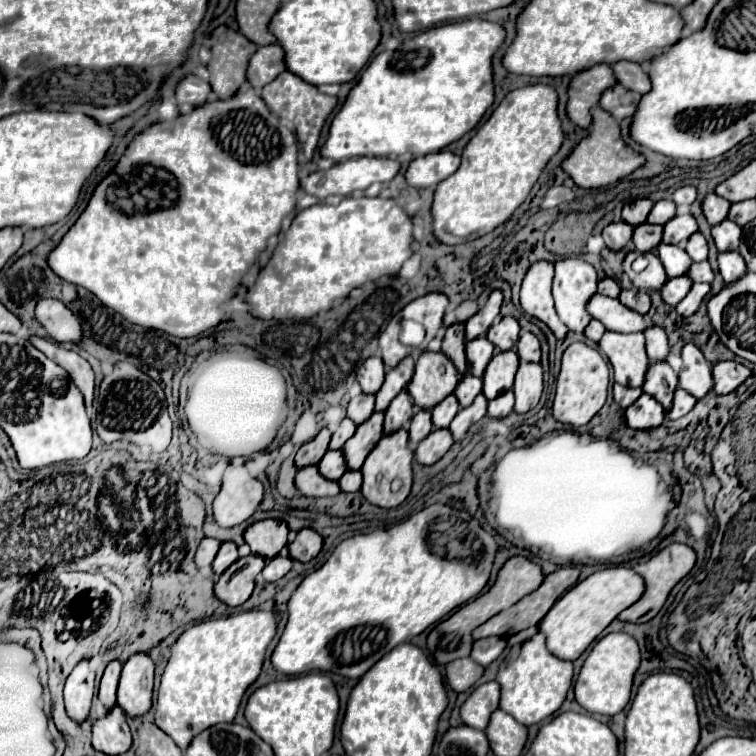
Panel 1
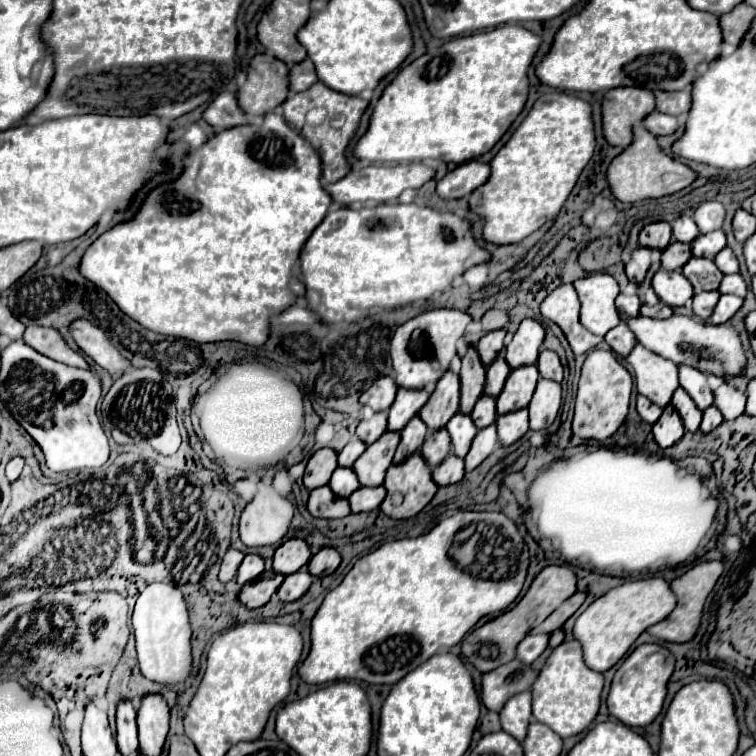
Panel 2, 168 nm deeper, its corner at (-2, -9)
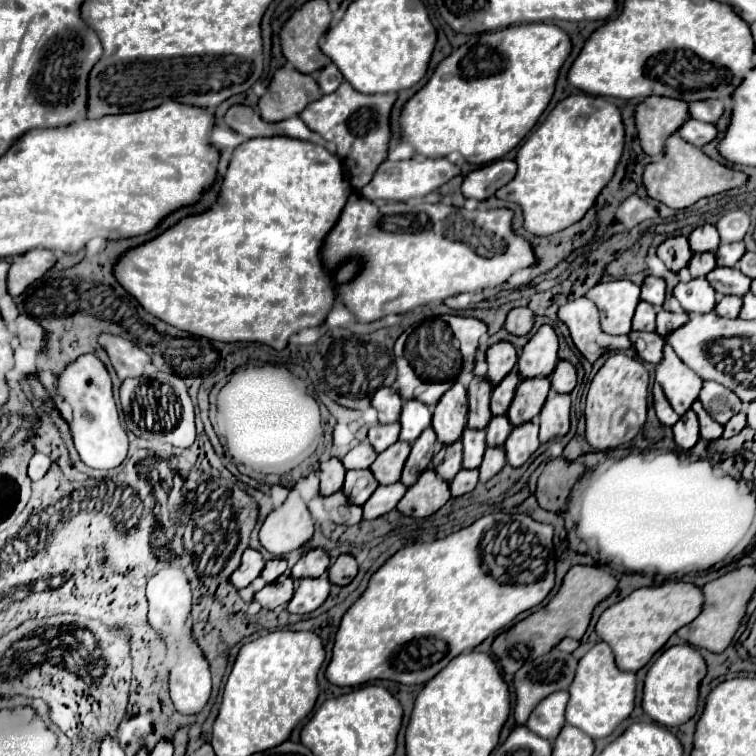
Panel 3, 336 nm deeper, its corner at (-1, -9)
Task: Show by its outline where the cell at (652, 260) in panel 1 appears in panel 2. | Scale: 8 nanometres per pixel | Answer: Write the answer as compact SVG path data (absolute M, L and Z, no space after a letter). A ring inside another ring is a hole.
M658 269L652 277L652 289L660 297L660 301L670 307L680 307L694 295L690 281L680 271Z

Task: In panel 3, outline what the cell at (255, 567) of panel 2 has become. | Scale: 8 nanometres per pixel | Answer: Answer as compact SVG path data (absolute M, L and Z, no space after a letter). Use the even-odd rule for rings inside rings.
M273 559L273 561L267 561L261 577L267 581L267 583L273 583L277 577L281 577L285 571L287 571L287 561L285 559Z

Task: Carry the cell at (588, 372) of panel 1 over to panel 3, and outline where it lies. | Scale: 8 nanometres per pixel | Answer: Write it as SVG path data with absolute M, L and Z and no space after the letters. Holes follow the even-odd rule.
M625 353L611 355L591 381L587 393L585 437L589 445L595 451L607 451L639 435L647 421L647 395L649 395L649 371L645 369L645 363L635 357L627 357Z

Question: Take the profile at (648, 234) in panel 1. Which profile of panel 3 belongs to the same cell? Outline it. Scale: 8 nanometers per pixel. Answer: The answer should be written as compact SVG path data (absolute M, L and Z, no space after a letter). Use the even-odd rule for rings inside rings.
M695 253L689 263L689 273L691 277L705 277L715 267L717 267L715 253Z

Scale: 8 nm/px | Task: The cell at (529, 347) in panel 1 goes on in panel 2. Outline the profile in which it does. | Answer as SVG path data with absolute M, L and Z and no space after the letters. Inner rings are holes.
M540 349L540 359L536 361L536 369L540 371L540 377L544 377L544 379L562 381L562 365L554 351Z

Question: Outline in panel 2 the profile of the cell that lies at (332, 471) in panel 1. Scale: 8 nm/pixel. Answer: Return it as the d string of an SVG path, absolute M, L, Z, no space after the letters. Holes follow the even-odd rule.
M336 467L336 471L332 473L332 479L330 479L328 485L340 497L348 497L354 489L360 487L360 483L356 479L356 473L350 467Z

